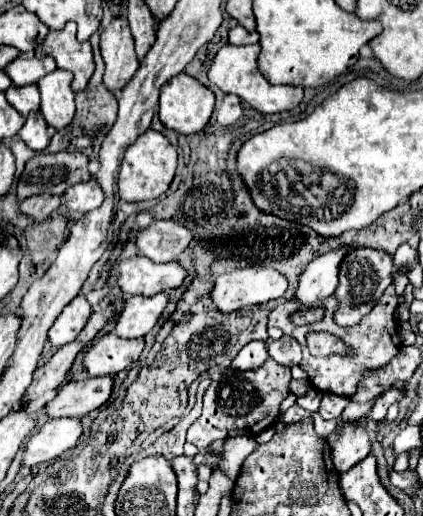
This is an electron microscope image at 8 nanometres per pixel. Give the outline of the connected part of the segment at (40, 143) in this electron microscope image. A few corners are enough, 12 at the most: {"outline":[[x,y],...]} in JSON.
{"outline":[[28,114],[20,138],[34,152],[48,146],[42,114]]}

